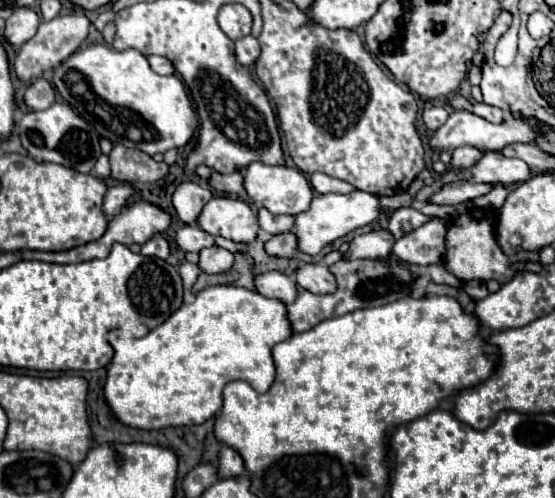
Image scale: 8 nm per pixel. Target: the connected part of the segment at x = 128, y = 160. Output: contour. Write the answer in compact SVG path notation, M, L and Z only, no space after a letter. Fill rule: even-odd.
M113 144L109 164L111 178L119 182L157 182L169 172L165 162L155 162L143 150L125 148L121 144Z

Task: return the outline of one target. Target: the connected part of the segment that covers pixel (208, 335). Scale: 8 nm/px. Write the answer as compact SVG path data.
M223 284L209 286L199 294L185 291L183 303L175 314L171 314L161 326L153 328L143 338L125 338L121 330L111 330L107 334L107 340L113 346L115 354L107 368L103 394L109 410L121 424L139 430L161 430L203 424L219 412L223 404L221 392L225 384L233 380L245 380L257 392L267 392L271 388L275 380L271 348L293 334L283 302L265 298L259 292L247 288Z

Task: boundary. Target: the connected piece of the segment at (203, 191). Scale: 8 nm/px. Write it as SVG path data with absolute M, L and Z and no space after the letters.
M181 182L173 194L173 206L177 216L185 224L195 224L201 208L211 200L211 190L197 182Z

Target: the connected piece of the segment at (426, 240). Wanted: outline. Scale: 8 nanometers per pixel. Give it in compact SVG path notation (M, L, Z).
M431 220L423 224L421 228L413 230L411 234L403 236L393 246L393 256L407 264L443 264L445 254L445 232L447 222L445 220Z

